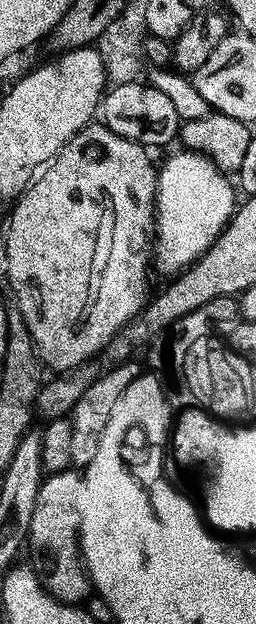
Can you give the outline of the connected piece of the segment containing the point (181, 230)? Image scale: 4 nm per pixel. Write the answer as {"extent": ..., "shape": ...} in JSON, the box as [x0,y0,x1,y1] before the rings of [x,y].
{"extent":[154,149,238,277],"shape":[[[179,149],[180,151],[172,154],[163,165],[159,166],[157,172],[157,181],[156,181],[156,201],[155,201],[155,209],[156,209],[156,225],[154,228],[154,263],[155,266],[158,265],[159,269],[166,275],[167,277],[174,277],[184,271],[185,268],[191,266],[195,263],[201,255],[204,255],[205,252],[208,251],[210,244],[213,243],[220,235],[227,224],[228,221],[235,214],[235,209],[238,205],[238,198],[236,199],[234,193],[236,194],[235,186],[233,182],[231,183],[227,180],[227,174],[220,170],[220,168],[213,162],[212,159],[206,158],[205,155],[199,154],[197,151],[189,151],[187,149]]]}

